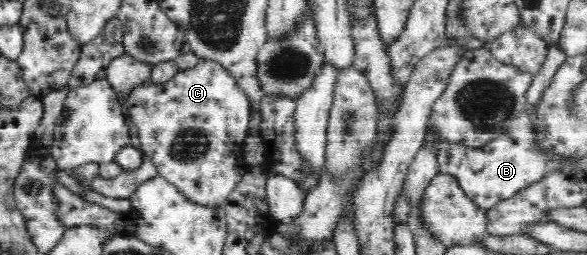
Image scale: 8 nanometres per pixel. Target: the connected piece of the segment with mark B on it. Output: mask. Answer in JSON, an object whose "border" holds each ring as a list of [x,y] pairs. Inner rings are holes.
{"border":[[[557,45],[548,47],[548,56],[541,74],[533,77],[533,82],[527,92],[527,106],[521,114],[506,123],[507,132],[491,140],[481,148],[465,148],[451,146],[443,140],[439,146],[439,173],[447,173],[456,178],[465,197],[481,211],[489,211],[497,202],[509,198],[530,182],[542,177],[549,169],[559,167],[554,158],[548,158],[540,153],[532,144],[532,104],[539,100],[541,91],[551,82],[558,68],[567,60],[567,53]]]}

